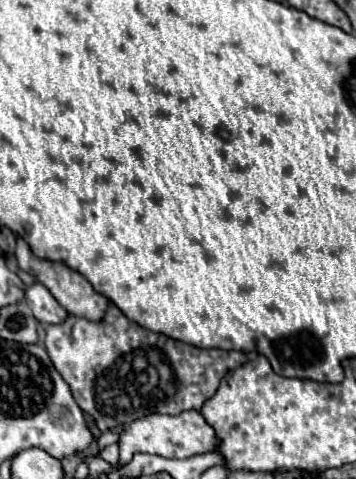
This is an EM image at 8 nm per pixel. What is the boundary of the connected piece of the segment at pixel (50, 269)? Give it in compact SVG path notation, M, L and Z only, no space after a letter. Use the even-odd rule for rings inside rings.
M18 237L18 243L16 243L16 261L20 265L22 271L30 273L36 281L40 281L42 285L48 287L48 291L54 295L54 299L70 313L70 315L76 315L76 317L84 317L84 319L90 319L90 321L98 321L102 319L104 311L106 311L106 305L108 305L108 299L100 293L94 291L94 287L88 283L86 277L82 277L78 271L70 269L66 263L62 261L50 261L50 259L40 259L36 257L28 243Z

